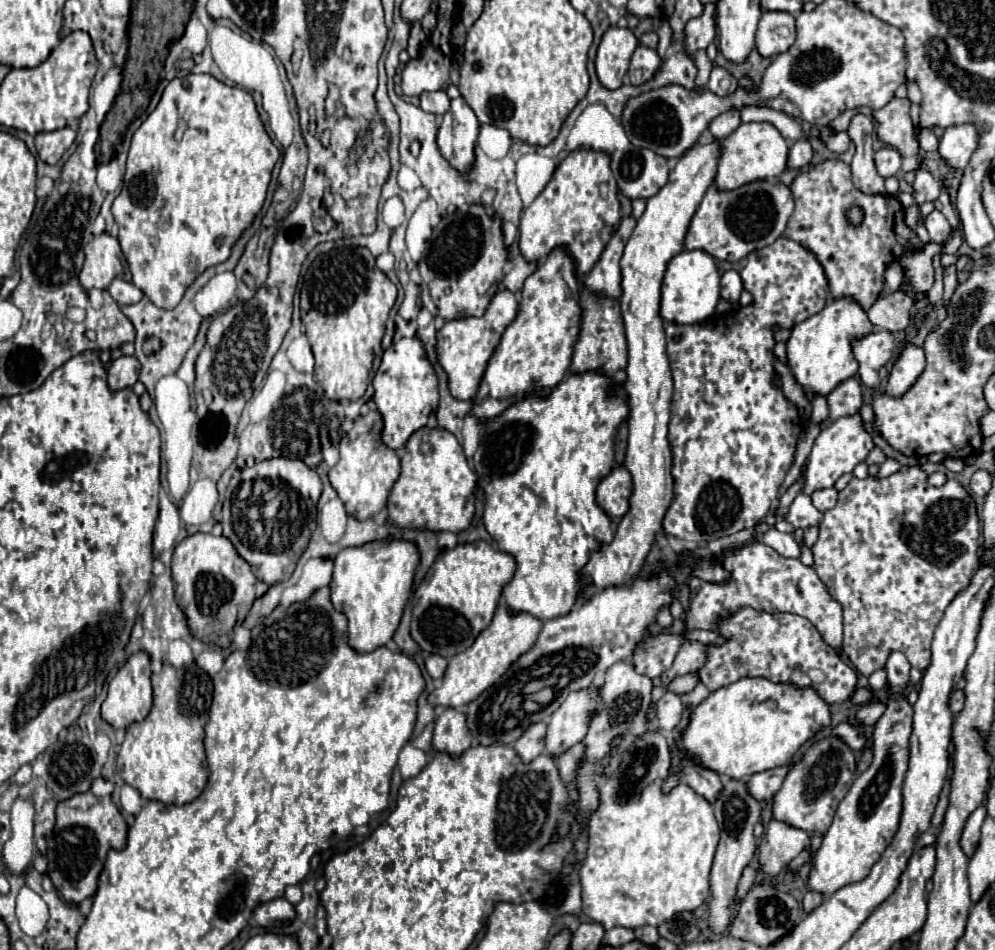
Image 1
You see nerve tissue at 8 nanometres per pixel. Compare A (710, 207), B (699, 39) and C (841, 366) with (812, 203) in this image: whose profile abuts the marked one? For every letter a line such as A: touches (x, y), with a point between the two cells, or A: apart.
A: touches (792, 211)
B: apart
C: touches (851, 297)

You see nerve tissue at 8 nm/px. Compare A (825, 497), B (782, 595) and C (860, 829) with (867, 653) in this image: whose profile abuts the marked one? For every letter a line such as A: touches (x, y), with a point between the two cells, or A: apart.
A: touches (834, 505)
B: touches (834, 600)
C: touches (901, 653)

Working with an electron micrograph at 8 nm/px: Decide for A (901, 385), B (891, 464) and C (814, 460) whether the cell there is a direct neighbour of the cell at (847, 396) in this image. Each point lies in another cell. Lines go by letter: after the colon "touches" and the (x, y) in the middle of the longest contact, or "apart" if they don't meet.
A: apart
B: apart
C: touches (841, 417)

